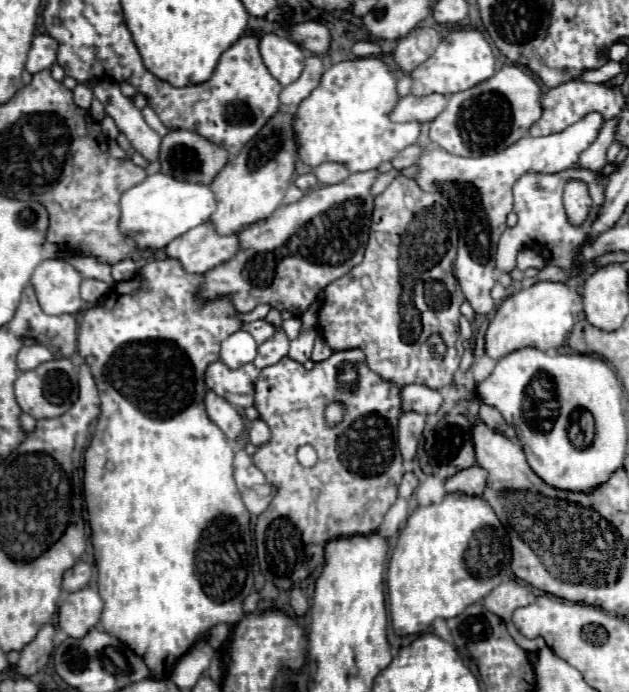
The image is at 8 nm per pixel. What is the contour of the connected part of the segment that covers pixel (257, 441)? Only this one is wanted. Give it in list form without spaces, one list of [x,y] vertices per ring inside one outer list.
[[[255,420],[251,424],[251,428],[249,428],[249,440],[251,440],[251,444],[263,446],[263,444],[267,444],[269,438],[271,438],[271,430],[267,428],[267,424],[263,420]]]

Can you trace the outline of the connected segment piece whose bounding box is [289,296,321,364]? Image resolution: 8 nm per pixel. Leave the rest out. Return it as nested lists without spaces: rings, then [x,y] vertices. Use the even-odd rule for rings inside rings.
[[[321,296],[315,298],[315,302],[311,304],[311,308],[307,308],[307,312],[301,316],[301,332],[295,340],[291,340],[291,346],[289,346],[289,358],[293,358],[295,362],[301,362],[305,364],[309,358],[311,358],[311,348],[313,348],[313,342],[317,338],[317,312],[321,308]]]

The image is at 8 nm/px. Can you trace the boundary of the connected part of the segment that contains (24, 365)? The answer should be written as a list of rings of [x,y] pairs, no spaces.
[[[41,344],[23,346],[23,348],[19,350],[19,354],[17,354],[17,368],[19,368],[21,372],[27,372],[27,370],[37,368],[39,364],[43,364],[43,362],[47,362],[47,360],[51,360],[51,358],[53,358],[53,354],[51,354],[45,346],[41,346]]]

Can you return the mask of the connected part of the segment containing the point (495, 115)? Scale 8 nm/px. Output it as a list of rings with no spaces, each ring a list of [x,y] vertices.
[[[519,64],[501,66],[491,80],[483,80],[467,92],[457,92],[449,96],[447,108],[431,122],[429,136],[449,154],[457,156],[483,156],[493,154],[499,146],[509,148],[519,138],[529,134],[533,122],[539,120],[543,86],[533,74],[529,74]]]

